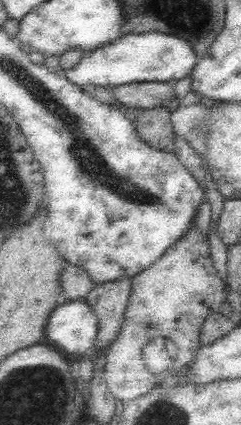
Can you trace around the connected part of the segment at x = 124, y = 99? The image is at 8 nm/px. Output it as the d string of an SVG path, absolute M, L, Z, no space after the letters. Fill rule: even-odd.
M141 82L106 87L114 103L127 108L150 108L168 105L176 97L173 87L165 82Z

